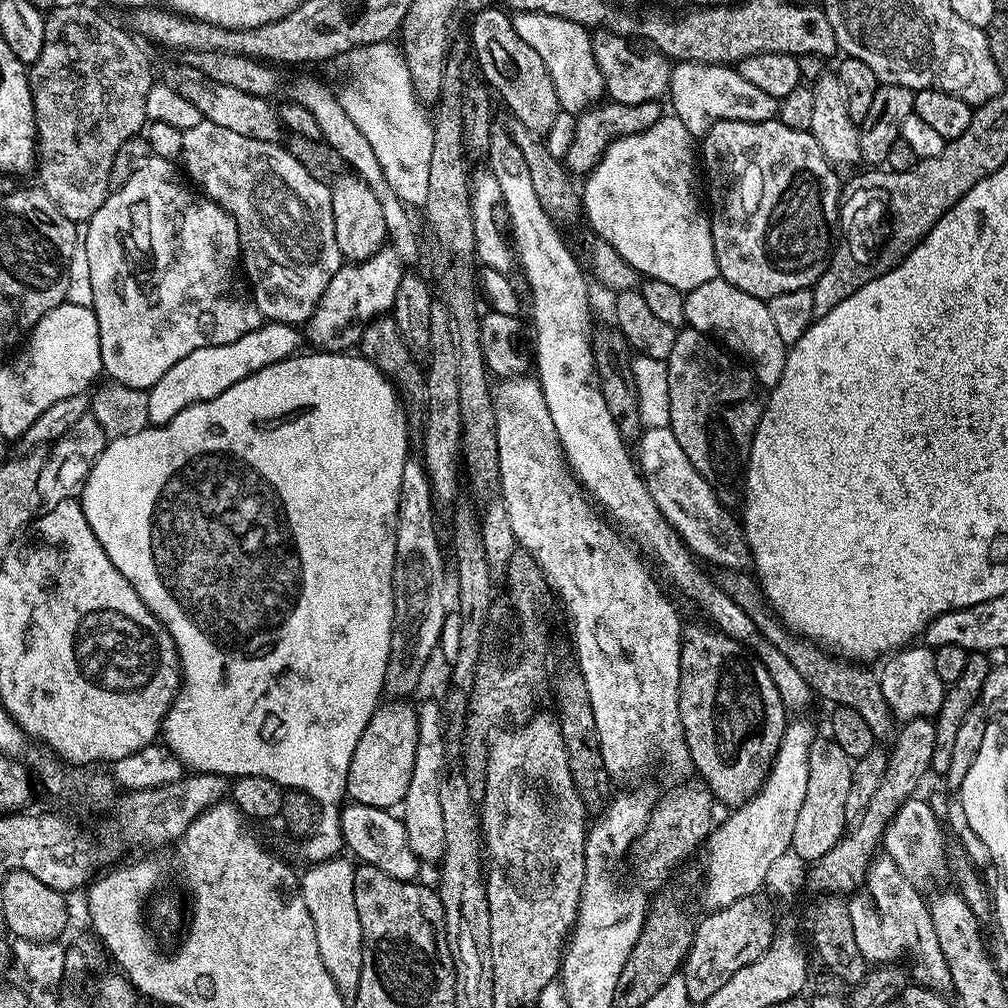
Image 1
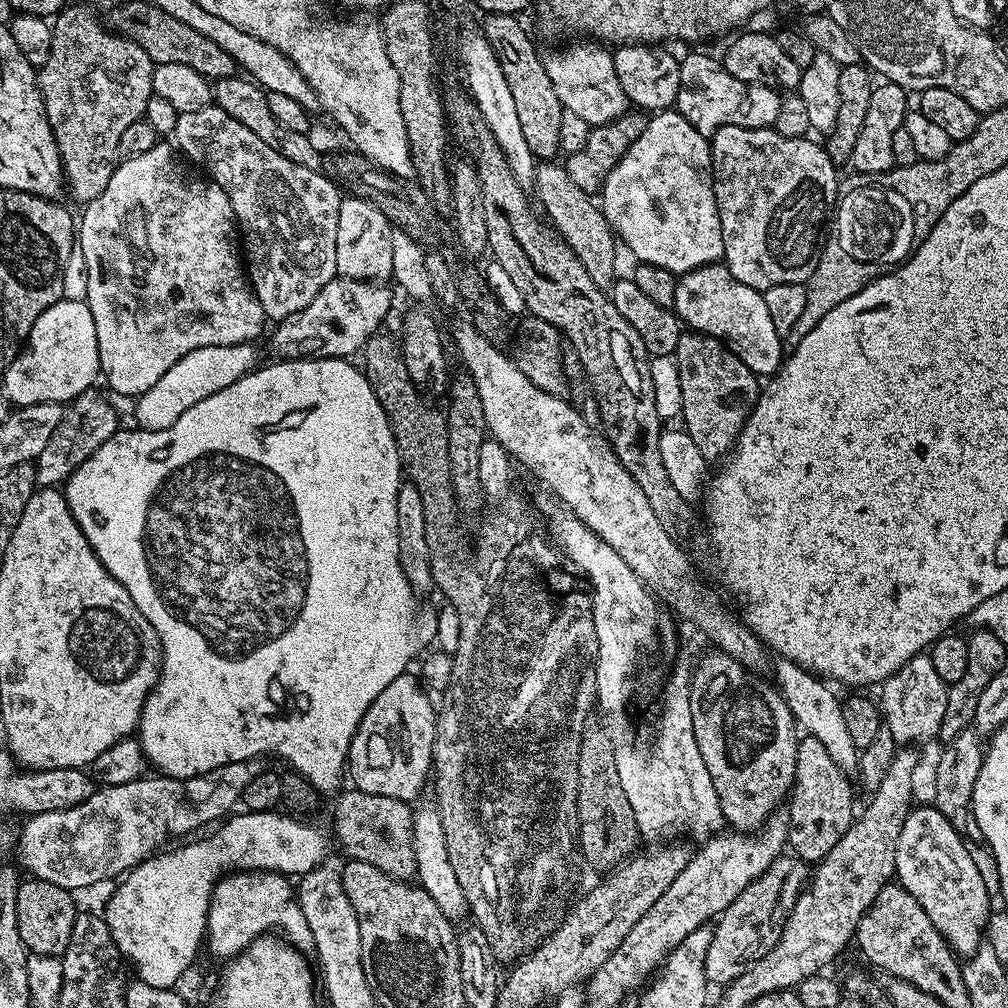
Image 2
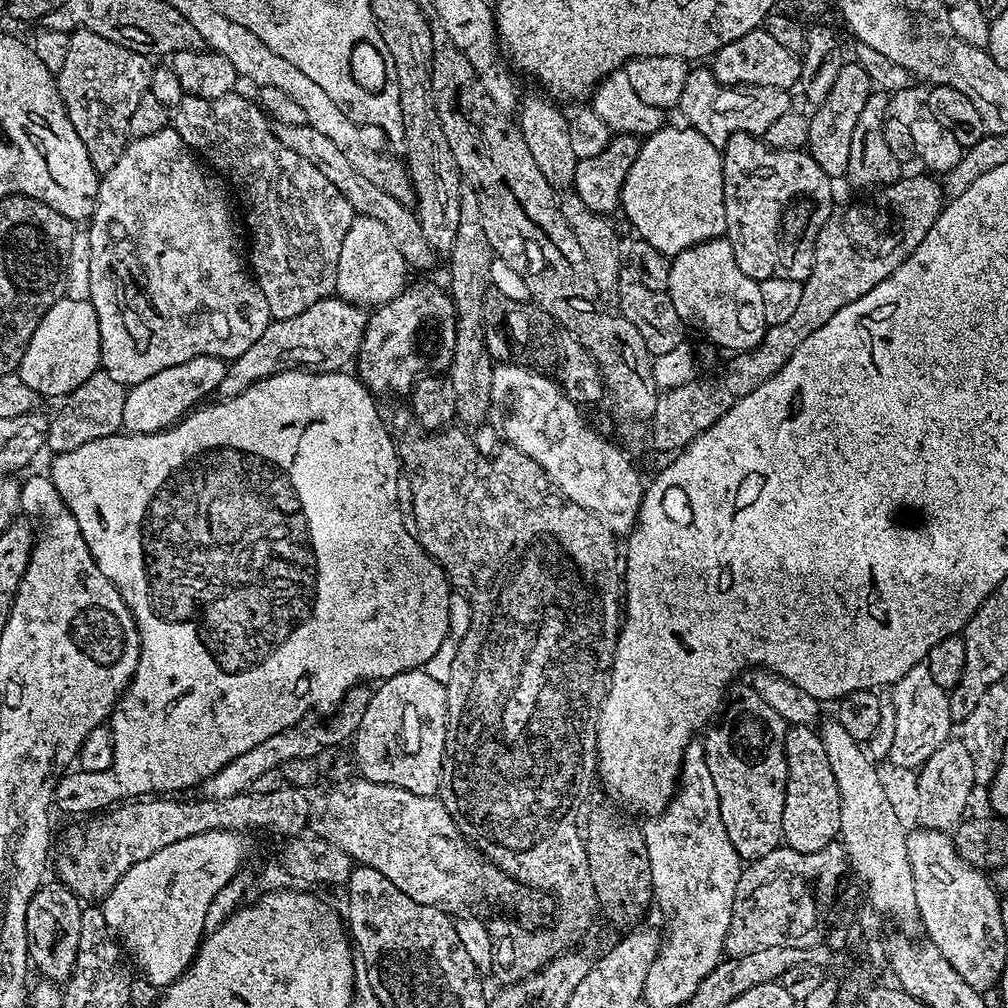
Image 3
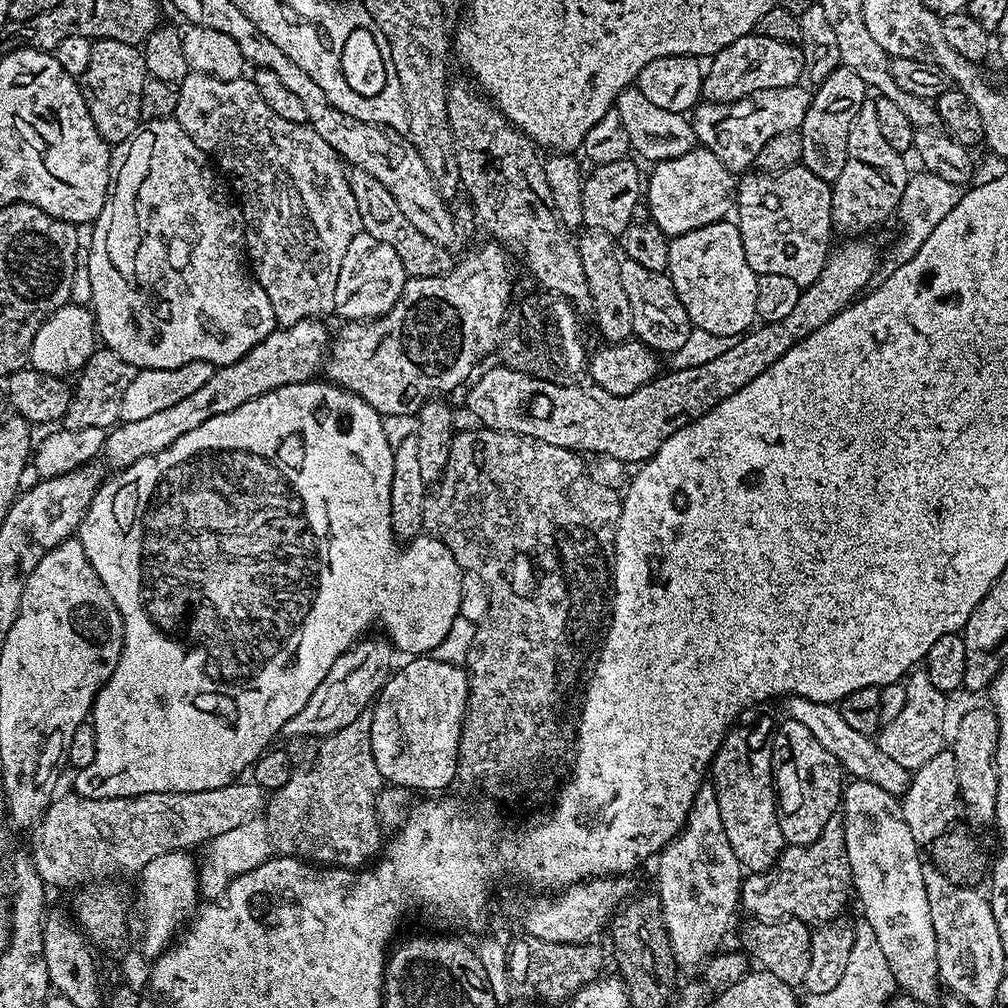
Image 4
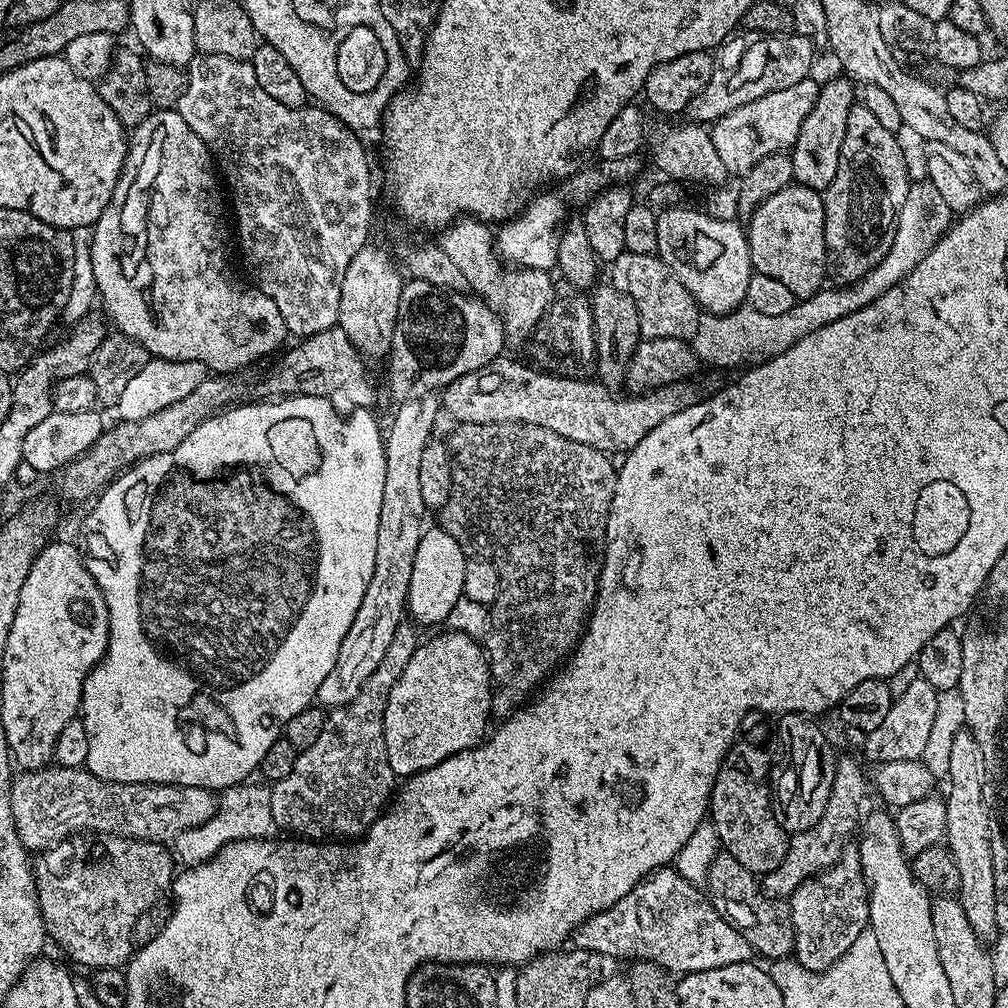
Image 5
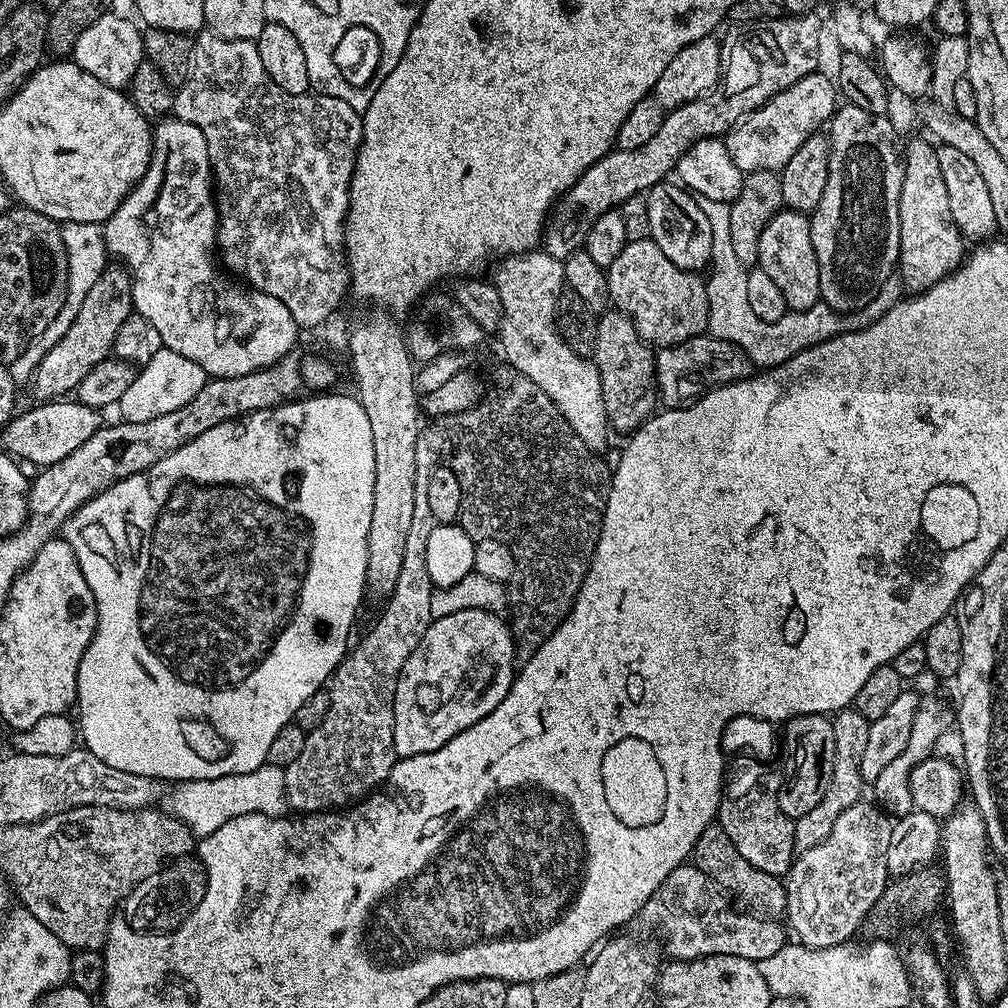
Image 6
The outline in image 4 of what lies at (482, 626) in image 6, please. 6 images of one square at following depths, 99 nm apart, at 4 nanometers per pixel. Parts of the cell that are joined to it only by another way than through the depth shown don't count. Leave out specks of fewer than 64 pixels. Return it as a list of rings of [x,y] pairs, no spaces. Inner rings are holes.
[[[432,654],[417,656],[407,661],[409,664],[404,664],[395,669],[392,675],[388,677],[384,683],[384,688],[376,697],[370,708],[372,725],[370,726],[370,746],[373,747],[374,762],[377,763],[378,771],[384,782],[389,785],[402,788],[405,790],[413,790],[417,788],[420,792],[436,792],[439,788],[444,788],[448,783],[457,779],[456,771],[456,756],[459,754],[460,731],[464,725],[464,711],[468,709],[468,673],[459,663],[450,661],[438,661]]]

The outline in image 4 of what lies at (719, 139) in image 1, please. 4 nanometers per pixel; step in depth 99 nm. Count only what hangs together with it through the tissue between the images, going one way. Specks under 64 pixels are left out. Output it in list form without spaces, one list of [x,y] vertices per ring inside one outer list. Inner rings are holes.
[[[801,163],[781,172],[752,175],[741,175],[734,188],[734,220],[742,234],[746,262],[750,262],[757,276],[782,274],[803,290],[816,281],[818,274],[822,274],[833,243],[832,184],[818,178],[818,174],[810,174],[810,170],[806,170]]]

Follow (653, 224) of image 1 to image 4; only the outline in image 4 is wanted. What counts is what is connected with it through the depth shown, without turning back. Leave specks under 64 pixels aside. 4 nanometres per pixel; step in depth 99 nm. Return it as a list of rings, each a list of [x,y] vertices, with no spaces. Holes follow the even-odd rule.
[[[703,146],[678,158],[661,160],[653,168],[656,169],[646,176],[647,215],[668,237],[698,230],[698,226],[710,226],[729,215],[734,204],[734,173]]]

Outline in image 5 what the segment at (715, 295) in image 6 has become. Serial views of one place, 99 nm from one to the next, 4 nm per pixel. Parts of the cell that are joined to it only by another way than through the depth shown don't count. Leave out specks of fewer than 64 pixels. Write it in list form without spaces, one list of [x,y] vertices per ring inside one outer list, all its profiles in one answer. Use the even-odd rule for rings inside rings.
[[[825,286],[809,300],[797,300],[784,316],[758,314],[758,310],[747,306],[735,308],[727,316],[704,314],[700,317],[698,330],[692,335],[690,347],[696,353],[697,361],[703,363],[705,360],[720,368],[732,368],[735,364],[748,366],[790,350],[790,346],[802,342],[806,334],[814,334],[814,330],[822,330],[822,326],[830,326],[830,322],[838,322],[838,318],[854,314],[858,306],[861,304],[854,296],[840,296],[840,286]]]

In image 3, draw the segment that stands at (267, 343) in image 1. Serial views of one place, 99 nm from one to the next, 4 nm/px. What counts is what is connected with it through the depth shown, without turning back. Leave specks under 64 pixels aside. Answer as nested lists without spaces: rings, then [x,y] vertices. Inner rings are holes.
[[[199,356],[178,366],[166,366],[166,370],[158,370],[146,382],[131,385],[126,391],[126,406],[122,406],[123,431],[148,436],[179,424],[197,405],[207,401],[211,392],[219,391],[227,369],[228,364],[216,356]]]

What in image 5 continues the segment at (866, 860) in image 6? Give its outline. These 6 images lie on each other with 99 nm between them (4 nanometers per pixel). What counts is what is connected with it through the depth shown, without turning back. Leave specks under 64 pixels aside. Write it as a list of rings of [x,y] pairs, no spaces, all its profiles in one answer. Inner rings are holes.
[[[852,850],[845,851],[826,871],[799,884],[792,891],[790,903],[796,935],[794,959],[812,972],[822,972],[842,958],[842,954],[854,946],[858,934],[869,927],[868,883],[859,855]]]

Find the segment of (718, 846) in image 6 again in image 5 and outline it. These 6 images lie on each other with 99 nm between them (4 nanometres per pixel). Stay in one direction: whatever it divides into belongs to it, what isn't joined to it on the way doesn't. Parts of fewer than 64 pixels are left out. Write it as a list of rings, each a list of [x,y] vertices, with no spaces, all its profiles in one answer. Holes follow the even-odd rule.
[[[720,850],[709,866],[706,892],[712,904],[744,936],[750,949],[761,952],[768,962],[782,960],[793,955],[796,946],[792,905],[787,899],[769,896],[764,891],[757,873],[746,870],[738,858]]]

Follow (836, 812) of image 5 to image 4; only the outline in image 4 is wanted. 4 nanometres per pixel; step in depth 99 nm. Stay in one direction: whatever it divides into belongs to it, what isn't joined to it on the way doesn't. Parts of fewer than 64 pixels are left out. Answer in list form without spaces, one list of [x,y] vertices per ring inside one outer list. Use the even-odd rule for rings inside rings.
[[[834,815],[826,826],[822,826],[822,834],[818,834],[814,842],[785,847],[774,867],[745,875],[740,885],[739,907],[745,908],[752,918],[760,922],[793,919],[812,926],[837,919],[847,906],[852,891],[844,821],[839,815]]]

